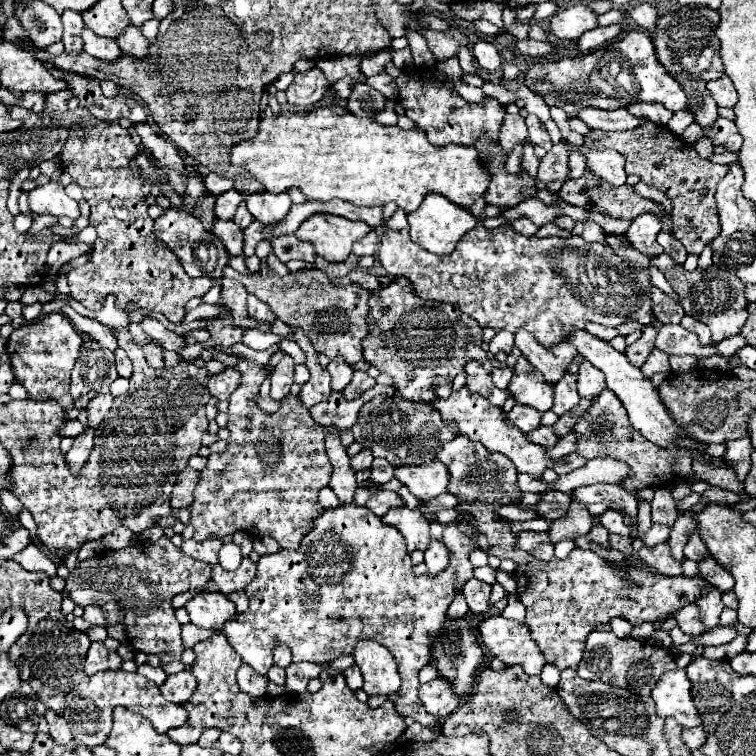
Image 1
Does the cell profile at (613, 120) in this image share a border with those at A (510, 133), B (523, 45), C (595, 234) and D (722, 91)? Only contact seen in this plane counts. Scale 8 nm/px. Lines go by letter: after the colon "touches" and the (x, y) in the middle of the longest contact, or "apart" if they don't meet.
A: apart
B: apart
C: apart
D: apart

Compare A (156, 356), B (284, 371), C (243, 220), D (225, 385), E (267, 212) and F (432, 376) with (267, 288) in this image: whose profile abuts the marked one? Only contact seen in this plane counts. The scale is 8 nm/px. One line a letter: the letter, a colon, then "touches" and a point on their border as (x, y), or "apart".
A: apart
B: apart
C: apart
D: apart
E: apart
F: touches (366, 324)

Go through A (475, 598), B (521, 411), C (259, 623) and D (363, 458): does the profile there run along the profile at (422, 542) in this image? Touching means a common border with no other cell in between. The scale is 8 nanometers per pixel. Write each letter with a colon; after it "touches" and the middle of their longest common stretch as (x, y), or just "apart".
A: apart
B: apart
C: touches (398, 532)
D: apart

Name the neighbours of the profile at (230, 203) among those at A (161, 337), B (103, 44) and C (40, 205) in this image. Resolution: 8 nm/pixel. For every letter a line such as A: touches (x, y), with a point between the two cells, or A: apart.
A: apart
B: apart
C: apart

